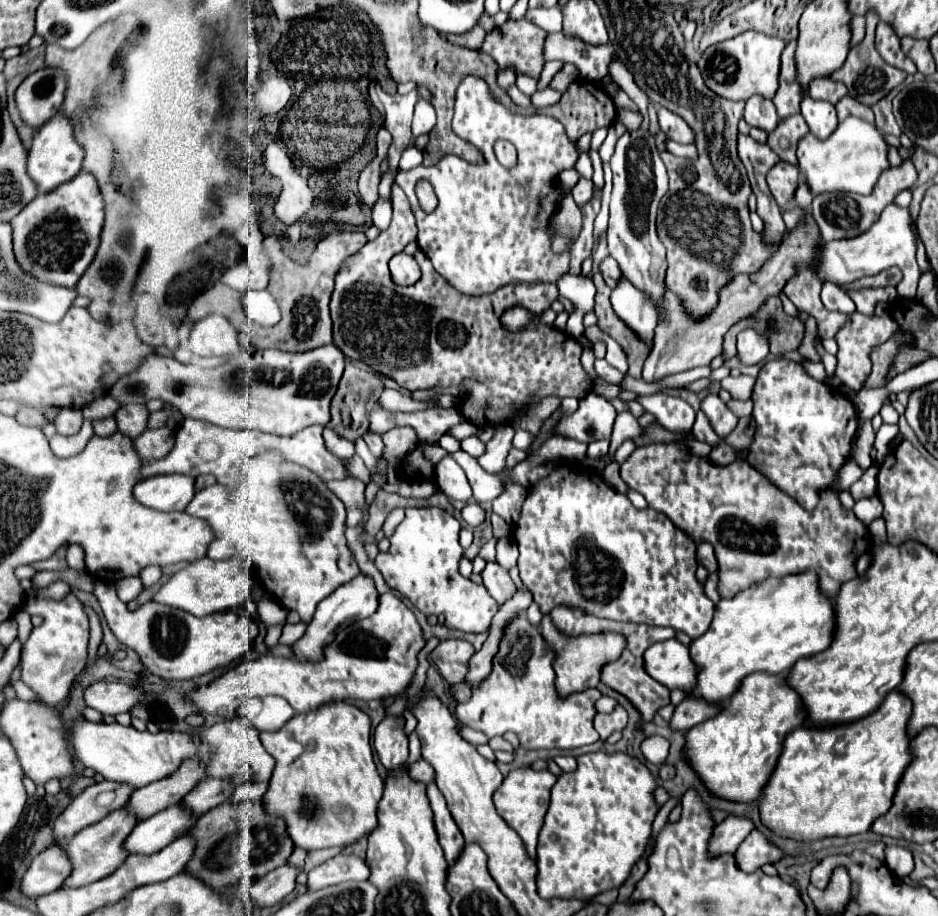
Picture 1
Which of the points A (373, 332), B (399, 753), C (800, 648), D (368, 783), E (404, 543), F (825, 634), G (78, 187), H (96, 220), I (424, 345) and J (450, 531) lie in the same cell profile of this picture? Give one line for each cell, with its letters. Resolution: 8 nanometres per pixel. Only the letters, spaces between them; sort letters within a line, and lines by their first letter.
A I
B
C F
D
E J
G H

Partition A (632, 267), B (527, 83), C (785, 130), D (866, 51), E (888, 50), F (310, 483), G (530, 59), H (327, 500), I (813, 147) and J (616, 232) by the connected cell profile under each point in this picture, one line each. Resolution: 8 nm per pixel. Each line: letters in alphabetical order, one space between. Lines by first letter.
A J
B
C
D
E
F H
G
I

